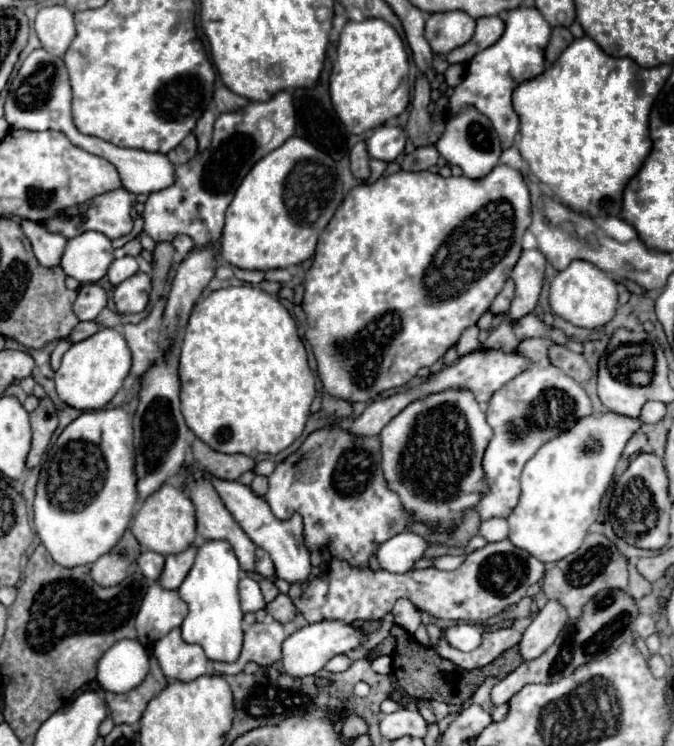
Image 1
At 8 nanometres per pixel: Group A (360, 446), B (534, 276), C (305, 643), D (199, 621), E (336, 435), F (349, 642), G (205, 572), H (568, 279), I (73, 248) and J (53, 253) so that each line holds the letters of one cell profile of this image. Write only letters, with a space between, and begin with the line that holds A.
A E
B
C F
D G
H
I
J

